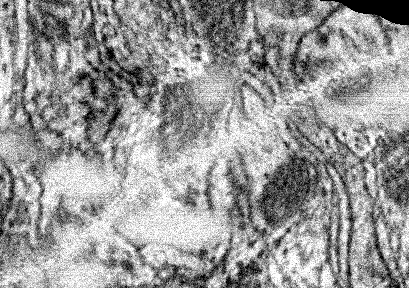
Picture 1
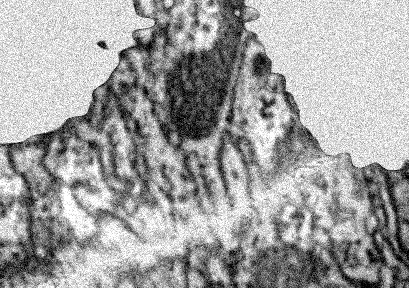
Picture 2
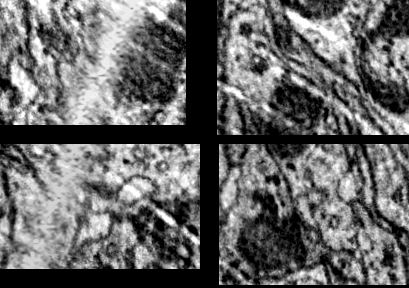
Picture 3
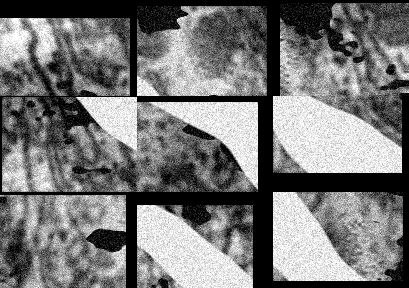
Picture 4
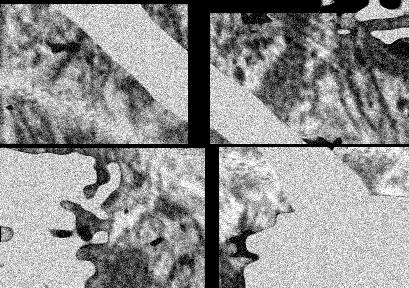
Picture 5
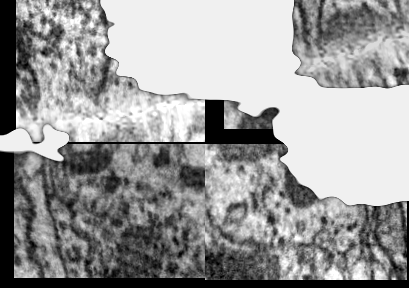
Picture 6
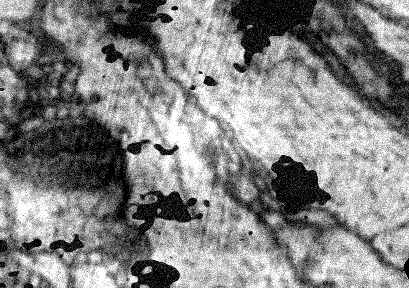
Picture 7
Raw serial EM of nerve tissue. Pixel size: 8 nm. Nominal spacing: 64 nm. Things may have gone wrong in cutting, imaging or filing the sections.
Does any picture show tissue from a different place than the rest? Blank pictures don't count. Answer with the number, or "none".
7

